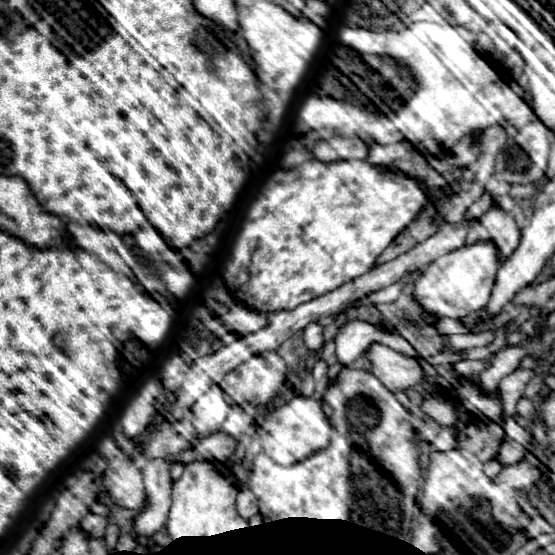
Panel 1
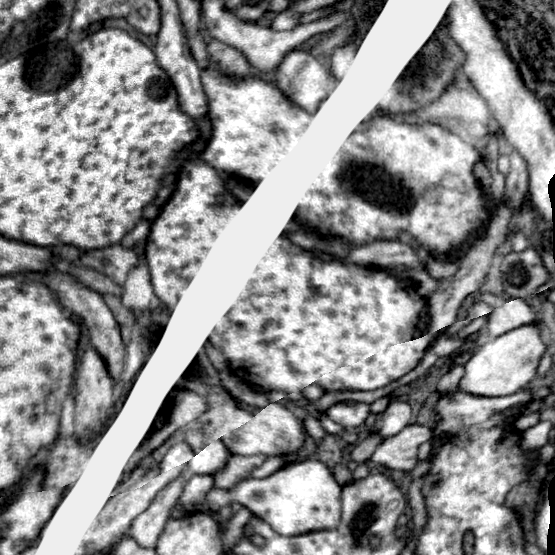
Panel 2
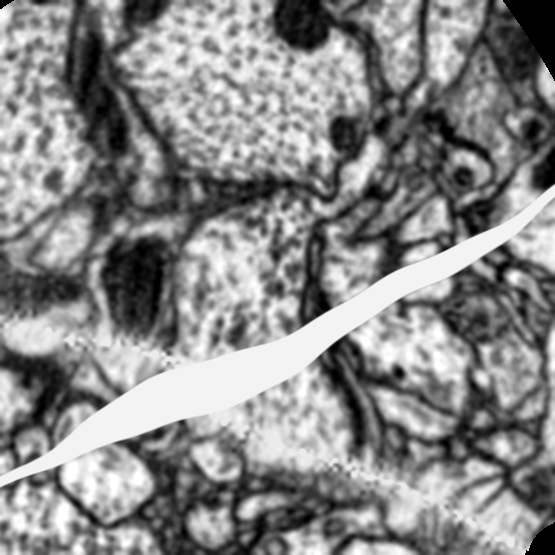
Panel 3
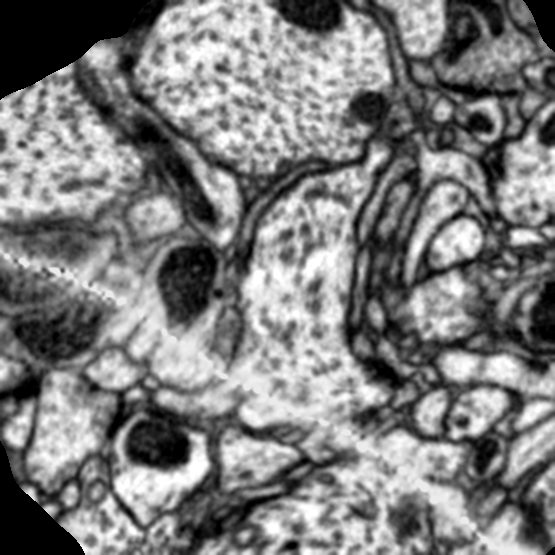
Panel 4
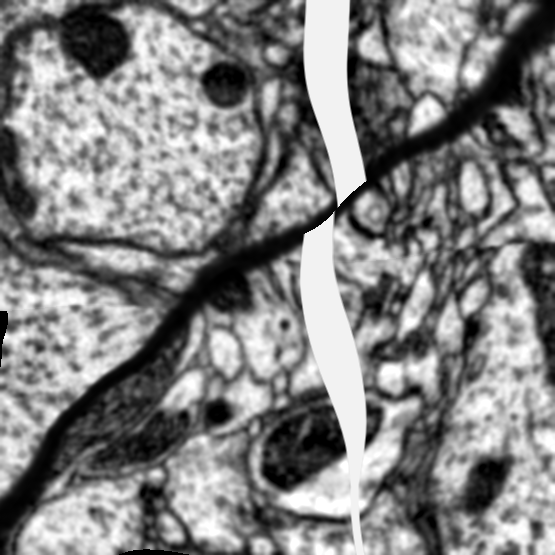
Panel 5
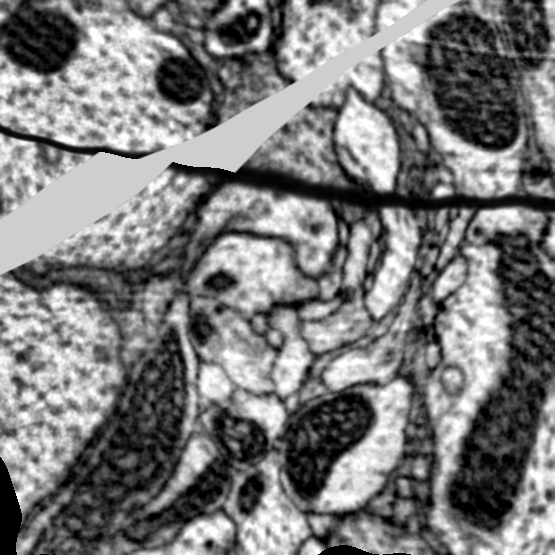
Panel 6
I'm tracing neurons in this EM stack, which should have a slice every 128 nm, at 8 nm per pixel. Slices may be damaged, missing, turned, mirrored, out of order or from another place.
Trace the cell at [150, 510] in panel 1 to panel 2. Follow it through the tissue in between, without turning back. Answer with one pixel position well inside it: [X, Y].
[148, 526]

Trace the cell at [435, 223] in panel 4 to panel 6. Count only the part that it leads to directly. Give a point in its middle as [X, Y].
[403, 239]

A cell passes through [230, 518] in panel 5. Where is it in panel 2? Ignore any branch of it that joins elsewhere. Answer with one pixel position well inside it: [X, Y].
[189, 546]

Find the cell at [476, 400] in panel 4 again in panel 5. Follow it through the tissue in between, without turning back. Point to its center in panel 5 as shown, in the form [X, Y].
[503, 201]

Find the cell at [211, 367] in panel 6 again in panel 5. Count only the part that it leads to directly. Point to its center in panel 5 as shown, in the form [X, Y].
[227, 356]

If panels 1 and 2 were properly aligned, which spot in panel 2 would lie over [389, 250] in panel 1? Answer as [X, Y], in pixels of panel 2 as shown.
[430, 351]

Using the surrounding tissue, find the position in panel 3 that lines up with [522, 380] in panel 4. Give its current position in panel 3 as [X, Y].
[481, 450]

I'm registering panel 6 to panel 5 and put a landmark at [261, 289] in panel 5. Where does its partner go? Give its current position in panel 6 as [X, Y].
[245, 325]

